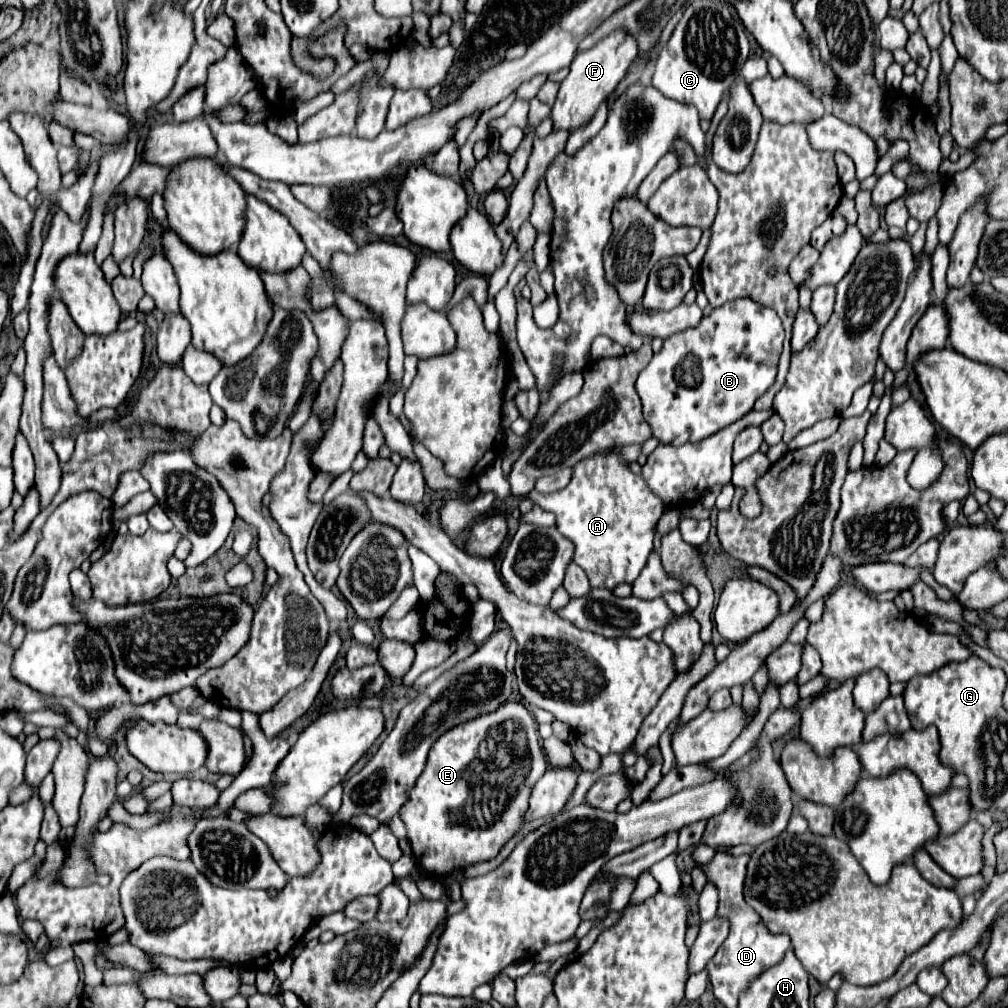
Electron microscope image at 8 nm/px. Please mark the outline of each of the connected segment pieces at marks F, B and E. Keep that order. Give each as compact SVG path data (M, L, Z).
M615 29L609 35L605 35L595 47L577 53L571 63L569 75L563 79L557 101L551 109L553 127L555 129L569 129L575 131L577 127L585 125L593 113L597 111L599 103L613 93L613 89L619 85L619 81L625 77L629 65L635 61L639 53L639 45L633 35L629 35L625 29Z
M735 299L725 303L705 315L697 327L671 335L637 379L637 393L643 401L643 417L651 427L653 437L659 439L661 445L679 447L685 443L699 443L729 423L739 421L753 409L755 399L759 399L775 383L781 347L781 319L775 311L755 303L753 299Z
M505 703L499 711L483 715L483 719L463 723L463 727L455 727L455 731L441 735L435 741L435 747L431 747L431 755L419 783L415 783L409 801L399 813L407 825L407 837L419 867L435 877L443 877L459 873L469 865L495 859L509 839L515 837L527 823L525 813L531 791L545 771L547 757L539 743L537 723L531 711L527 711L521 703Z

